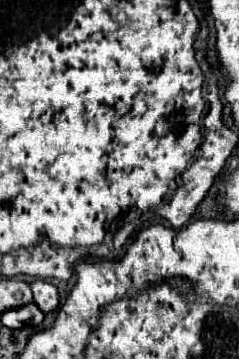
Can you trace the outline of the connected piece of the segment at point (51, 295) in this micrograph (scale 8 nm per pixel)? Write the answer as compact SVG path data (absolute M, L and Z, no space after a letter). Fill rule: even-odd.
M37 279L37 281L31 283L31 291L33 291L35 305L37 305L43 313L53 313L53 311L59 307L59 291L57 291L55 285Z

